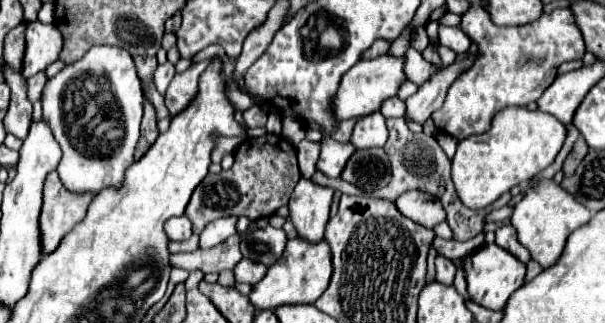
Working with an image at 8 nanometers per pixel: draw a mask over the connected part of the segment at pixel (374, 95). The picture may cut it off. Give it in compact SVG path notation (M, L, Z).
M381 54L371 60L359 60L343 78L335 96L335 118L337 120L347 120L347 118L359 118L367 116L371 112L381 110L381 104L397 96L401 84L407 80L403 72L405 56L391 56L391 54Z

